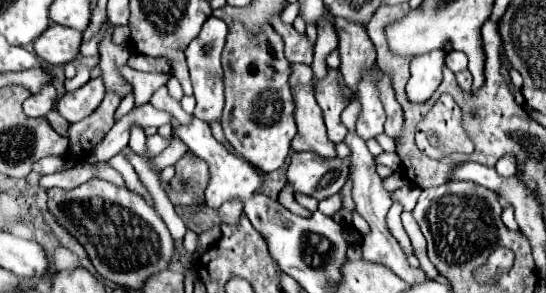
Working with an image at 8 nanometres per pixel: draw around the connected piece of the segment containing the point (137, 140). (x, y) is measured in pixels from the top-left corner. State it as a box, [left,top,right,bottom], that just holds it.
[128,128,160,176]

